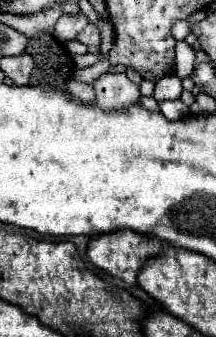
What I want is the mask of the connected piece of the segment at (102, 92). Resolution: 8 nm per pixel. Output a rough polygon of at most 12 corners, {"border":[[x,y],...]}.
{"border":[[103,73],[93,81],[103,109],[139,103],[139,87],[125,73]]}

